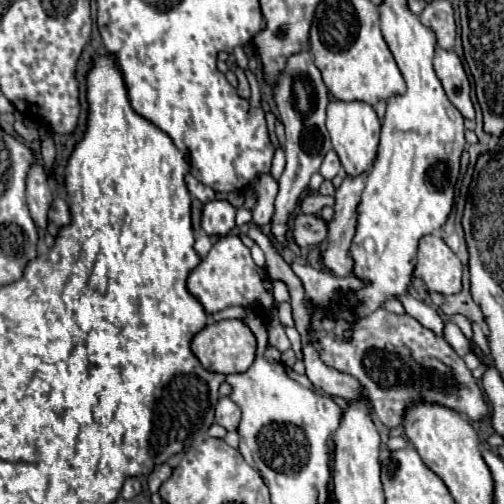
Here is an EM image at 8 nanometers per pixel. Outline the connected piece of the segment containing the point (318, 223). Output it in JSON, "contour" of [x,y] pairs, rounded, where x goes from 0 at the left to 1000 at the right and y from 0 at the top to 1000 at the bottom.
{"contour":[[[589,427],[581,446],[585,482],[597,490],[633,486],[649,470],[649,442],[625,427]]]}

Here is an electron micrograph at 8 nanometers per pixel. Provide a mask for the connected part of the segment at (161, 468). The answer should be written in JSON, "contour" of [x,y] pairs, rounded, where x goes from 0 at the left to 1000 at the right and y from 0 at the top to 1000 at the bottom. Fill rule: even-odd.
{"contour":[[[331,921],[308,925],[292,948],[294,970],[300,978],[312,978],[319,962],[339,944],[341,929]]]}

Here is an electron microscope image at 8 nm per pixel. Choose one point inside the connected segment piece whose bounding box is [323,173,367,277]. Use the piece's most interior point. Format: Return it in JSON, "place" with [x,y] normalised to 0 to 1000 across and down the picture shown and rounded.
{"place":[677,456]}

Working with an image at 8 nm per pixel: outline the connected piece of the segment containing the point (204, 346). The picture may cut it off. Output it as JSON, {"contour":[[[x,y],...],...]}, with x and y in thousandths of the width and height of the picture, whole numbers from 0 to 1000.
{"contour":[[[446,633],[446,637],[415,641],[407,653],[399,653],[383,669],[379,692],[407,732],[454,744],[454,740],[490,736],[498,728],[506,712],[506,696],[510,696],[510,673],[502,657],[478,633]]]}

